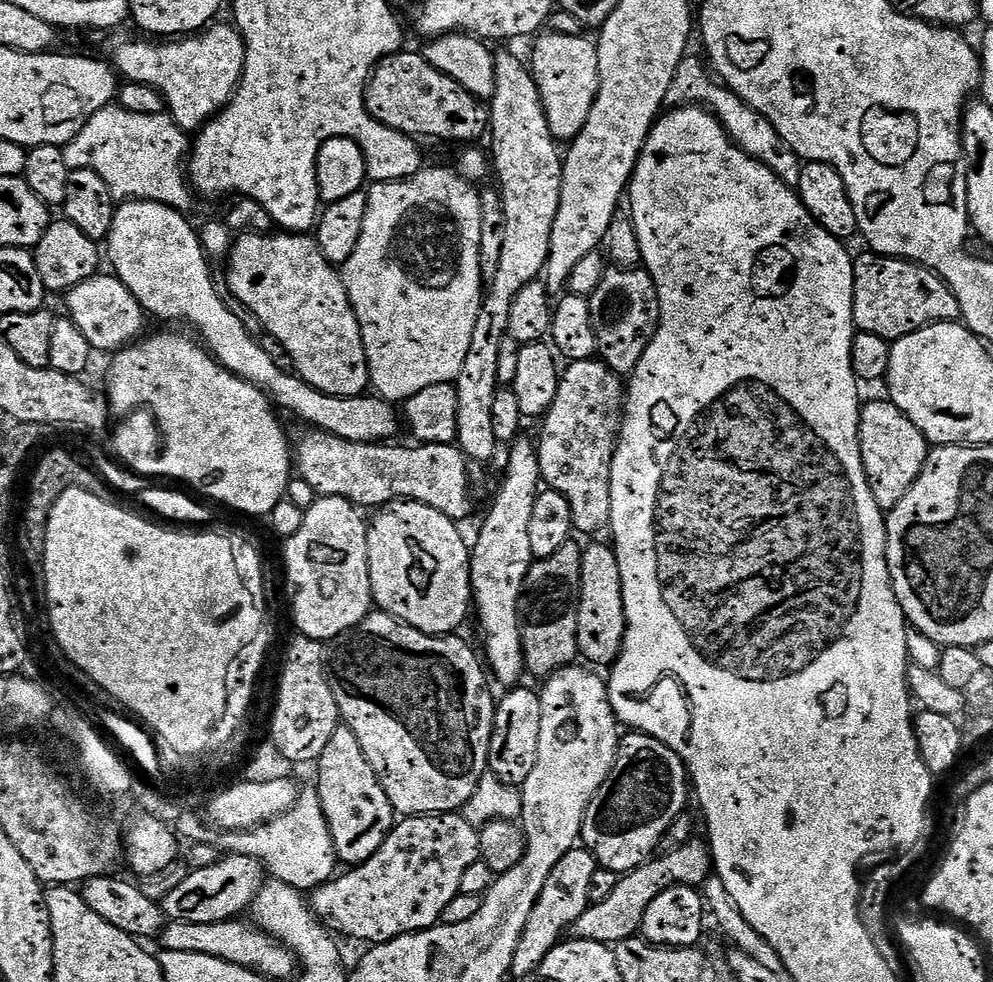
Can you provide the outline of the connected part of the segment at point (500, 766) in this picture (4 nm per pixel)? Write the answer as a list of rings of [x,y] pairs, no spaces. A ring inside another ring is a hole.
[[[516,686],[504,697],[499,697],[491,734],[489,771],[507,785],[523,787],[538,758],[538,738],[542,734],[542,702],[539,691],[534,687]]]

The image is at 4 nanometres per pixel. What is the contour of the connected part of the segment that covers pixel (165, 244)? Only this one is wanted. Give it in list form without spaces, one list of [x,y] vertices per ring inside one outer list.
[[[125,200],[114,214],[106,241],[106,256],[112,259],[111,271],[126,286],[126,290],[138,298],[145,313],[160,320],[181,320],[189,324],[221,368],[230,369],[235,376],[241,376],[255,388],[262,389],[281,409],[284,407],[286,411],[301,416],[308,426],[315,426],[350,442],[371,444],[391,441],[392,435],[402,428],[402,420],[389,401],[375,394],[327,396],[307,384],[295,371],[287,372],[248,333],[247,326],[220,297],[212,281],[212,272],[208,269],[210,257],[200,243],[200,232],[192,229],[191,222],[184,216],[187,215],[181,209],[153,200]]]

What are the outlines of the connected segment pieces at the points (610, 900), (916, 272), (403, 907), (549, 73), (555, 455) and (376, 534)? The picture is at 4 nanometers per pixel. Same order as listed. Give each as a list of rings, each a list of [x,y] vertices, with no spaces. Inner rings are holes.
[[[693,838],[678,850],[653,855],[645,864],[639,864],[633,872],[623,873],[618,886],[614,886],[610,895],[589,903],[582,918],[572,924],[571,935],[577,940],[602,942],[609,946],[620,944],[640,932],[646,906],[650,906],[650,902],[654,902],[654,898],[662,894],[662,890],[670,890],[674,886],[696,888],[703,885],[713,872],[712,849],[703,839]]]
[[[864,250],[860,257],[855,257],[854,325],[859,331],[878,334],[878,338],[895,342],[928,324],[946,324],[960,319],[958,298],[954,298],[950,286],[937,272],[923,268],[921,264],[913,264],[910,260],[902,260],[899,256],[881,256],[880,253],[871,250]]]
[[[442,812],[430,816],[410,816],[393,827],[386,842],[382,842],[380,849],[367,862],[349,867],[345,876],[337,875],[331,882],[313,889],[310,907],[318,919],[330,924],[332,920],[331,927],[341,937],[353,936],[356,940],[365,940],[368,946],[385,944],[412,932],[425,932],[441,923],[446,906],[460,895],[462,874],[466,874],[468,867],[474,866],[478,859],[480,834],[478,829],[470,826],[470,822],[466,822],[463,814]]]
[[[558,32],[544,35],[535,41],[537,44],[532,48],[530,71],[542,94],[546,122],[550,122],[553,136],[557,141],[571,142],[582,130],[582,126],[586,126],[586,118],[590,118],[590,110],[598,94],[596,46],[591,39],[588,41],[583,35],[567,36]]]
[[[599,358],[574,360],[567,367],[560,373],[554,406],[542,417],[544,429],[538,439],[540,478],[551,491],[570,502],[572,527],[577,533],[605,531],[612,522],[610,478],[624,418],[626,384]]]
[[[398,500],[390,504],[383,505],[375,513],[376,516],[368,524],[368,565],[370,566],[370,586],[372,587],[372,598],[375,607],[381,612],[389,612],[396,619],[408,624],[412,628],[417,628],[428,636],[447,636],[457,631],[456,627],[470,616],[470,605],[472,599],[472,562],[470,559],[469,541],[464,541],[464,536],[459,532],[457,521],[452,520],[446,514],[434,510],[430,506],[420,504],[416,500]]]

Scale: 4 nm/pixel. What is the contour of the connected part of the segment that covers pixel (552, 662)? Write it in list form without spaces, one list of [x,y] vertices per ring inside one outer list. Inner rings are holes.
[[[575,539],[566,542],[550,558],[533,563],[526,574],[520,595],[520,633],[524,646],[524,666],[529,673],[547,678],[569,667],[577,659],[578,610],[580,609],[580,579],[582,578],[582,548]]]

